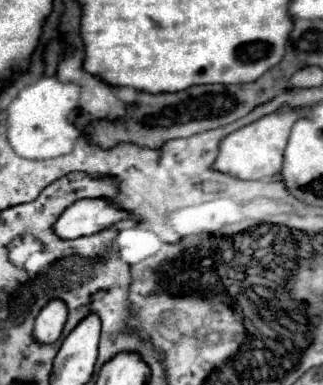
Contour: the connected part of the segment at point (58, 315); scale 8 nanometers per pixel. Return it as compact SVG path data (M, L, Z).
M51 300L35 318L33 338L39 344L53 344L59 340L67 320L67 306L61 300Z

